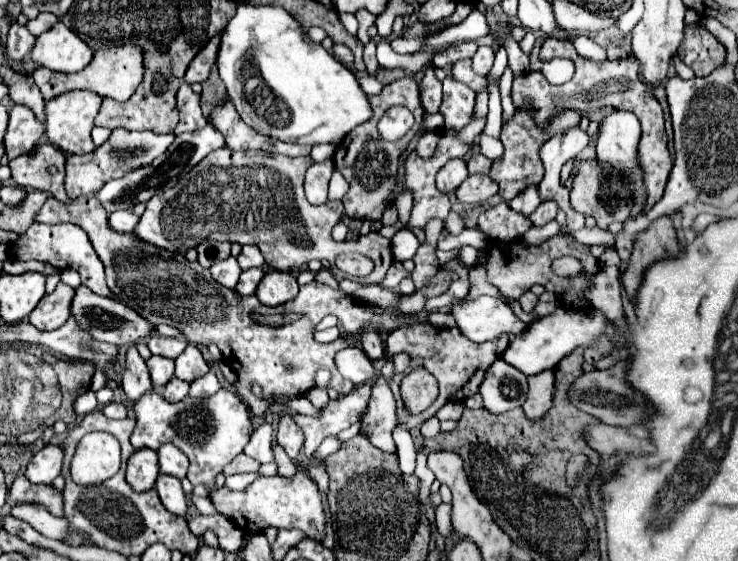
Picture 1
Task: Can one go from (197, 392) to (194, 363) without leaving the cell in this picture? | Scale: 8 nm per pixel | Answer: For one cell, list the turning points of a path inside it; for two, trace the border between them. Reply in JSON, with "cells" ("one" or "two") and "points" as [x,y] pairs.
{"cells":"two","points":[[190,383],[192,383],[196,378],[199,378],[200,376],[207,374],[211,369]]}

